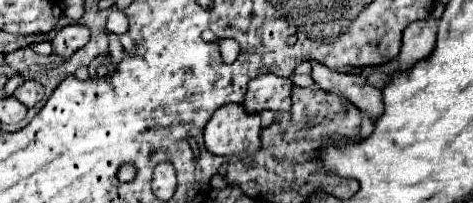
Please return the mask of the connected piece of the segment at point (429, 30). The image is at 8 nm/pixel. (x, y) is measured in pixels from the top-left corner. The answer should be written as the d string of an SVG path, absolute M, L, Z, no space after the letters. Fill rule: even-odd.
M427 17L423 21L413 21L403 31L403 45L399 53L399 71L409 71L415 63L425 61L433 53L437 41L437 21Z

